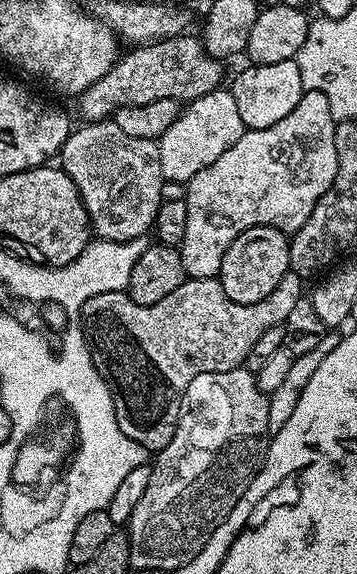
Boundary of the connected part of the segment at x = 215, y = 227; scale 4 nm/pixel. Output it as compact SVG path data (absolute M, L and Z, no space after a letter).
M306 91L301 94L301 101L287 115L287 119L279 119L275 127L266 129L246 129L232 147L227 147L211 167L203 167L199 175L187 182L183 200L187 207L187 231L183 234L183 243L179 246L186 278L217 277L221 272L223 255L227 247L243 231L256 225L270 225L291 235L311 219L311 211L315 211L315 203L331 187L337 170L337 152L335 151L335 131L337 122L331 115L331 103L327 103L327 95L319 91Z

